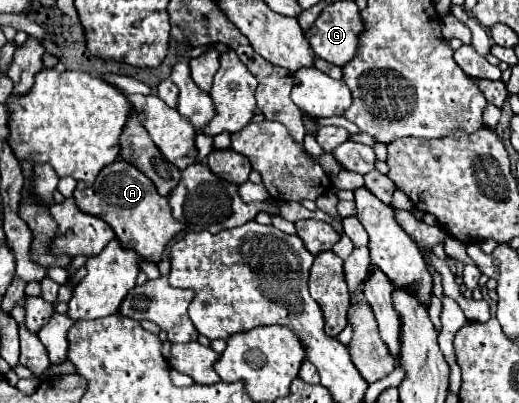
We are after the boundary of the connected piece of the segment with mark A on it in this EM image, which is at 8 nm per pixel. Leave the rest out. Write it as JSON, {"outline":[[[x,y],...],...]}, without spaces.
{"outline":[[[118,159],[106,165],[98,173],[92,187],[86,187],[80,181],[74,191],[74,201],[82,213],[88,213],[106,221],[114,229],[116,239],[126,249],[134,249],[142,259],[148,259],[148,261],[160,261],[168,241],[184,229],[184,225],[172,217],[168,199],[158,195],[154,183],[142,171],[126,163],[124,159]]]}

